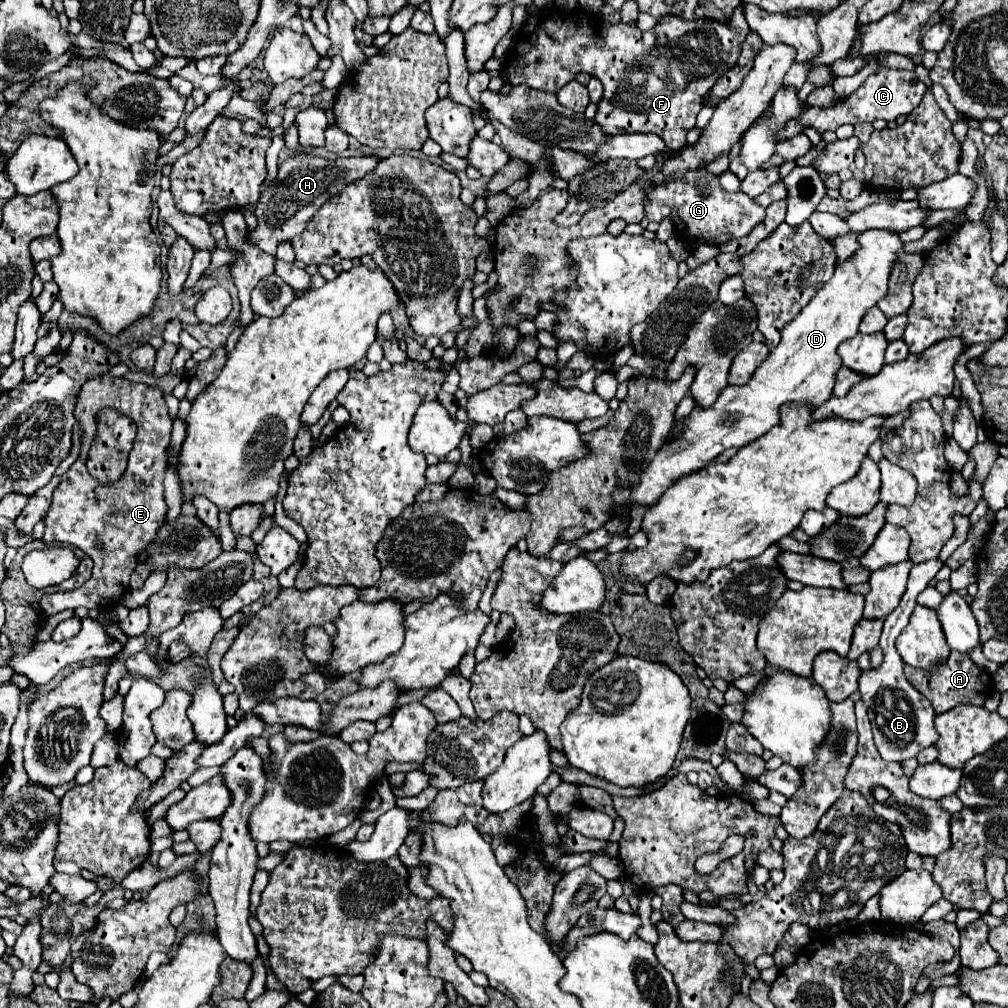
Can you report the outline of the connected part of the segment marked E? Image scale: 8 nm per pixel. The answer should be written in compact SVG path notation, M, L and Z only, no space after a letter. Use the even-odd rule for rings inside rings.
M101 375L95 377L91 381L87 381L79 393L77 399L77 407L75 407L75 417L81 421L83 427L83 445L81 445L81 455L79 459L69 467L69 471L61 477L61 483L57 485L55 493L53 493L53 505L45 515L45 535L43 539L51 539L52 542L68 543L69 545L77 545L81 547L91 559L93 559L93 577L79 588L71 591L59 591L41 597L39 607L43 611L45 617L51 617L63 609L77 609L77 607L87 607L87 609L99 609L99 611L107 611L111 607L117 605L117 601L129 591L129 577L133 573L133 569L137 567L137 553L147 547L149 541L153 541L157 537L159 527L165 523L165 513L167 513L167 505L163 499L163 477L167 471L167 447L169 447L169 437L171 437L171 425L173 421L167 415L167 405L165 405L165 397L159 389L147 387L143 383L129 383L123 377L111 377ZM105 407L113 407L119 413L129 415L135 425L137 425L137 437L133 443L133 449L129 453L129 463L127 469L123 473L123 477L113 483L113 485L101 485L97 483L87 467L87 453L97 437L97 415L101 409Z

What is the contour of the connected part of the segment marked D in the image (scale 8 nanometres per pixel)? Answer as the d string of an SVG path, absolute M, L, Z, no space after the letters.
M867 229L867 231L859 233L859 249L847 261L841 261L835 267L835 275L817 291L813 301L793 321L789 321L783 327L781 343L769 353L769 357L763 361L763 365L753 373L751 381L747 385L727 385L709 409L695 407L693 413L685 419L683 435L677 439L669 439L659 449L657 457L641 473L641 483L633 489L631 503L655 505L655 501L659 501L659 497L665 493L665 489L675 479L703 469L711 459L715 459L719 453L723 453L729 447L743 447L755 439L759 439L775 425L775 409L781 407L783 403L787 403L787 401L789 403L811 403L813 407L819 407L823 401L827 401L833 393L835 373L841 369L837 347L845 339L851 339L859 333L859 321L863 321L865 313L887 295L887 281L889 281L891 269L895 267L895 257L901 249L903 249L903 241L897 231Z

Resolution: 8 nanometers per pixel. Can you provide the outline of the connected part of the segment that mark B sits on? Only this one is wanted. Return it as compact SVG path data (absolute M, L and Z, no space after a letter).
M931 559L931 561L923 561L919 565L913 565L913 569L909 573L907 591L905 591L901 603L897 605L897 609L885 619L885 625L883 625L883 635L879 639L879 647L883 649L883 665L879 665L879 669L865 669L863 675L859 677L859 693L861 693L861 699L867 705L867 711L871 717L875 745L885 761L903 763L905 759L917 757L917 753L921 749L931 747L937 741L937 731L933 727L933 719L935 719L933 705L903 677L905 665L895 649L895 639L907 625L909 615L913 613L913 609L917 605L917 595L929 585L929 581L937 575L937 571L941 567L943 567L941 559Z

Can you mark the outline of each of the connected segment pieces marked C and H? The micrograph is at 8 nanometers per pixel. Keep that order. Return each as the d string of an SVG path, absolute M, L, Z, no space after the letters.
M879 67L879 71L877 71L875 75L871 75L871 77L867 77L867 79L865 79L865 83L863 83L855 93L851 93L849 97L845 97L845 99L837 101L831 109L807 107L799 119L792 120L801 121L801 125L803 125L803 127L811 125L811 127L815 127L819 133L823 133L823 131L835 131L837 127L841 127L841 125L845 125L845 123L855 125L855 123L861 123L861 121L875 121L875 119L895 121L899 115L909 115L909 113L911 113L911 111L921 103L921 99L923 99L923 95L925 95L925 91L927 91L927 85L925 85L925 83L921 83L921 81L915 77L915 73L913 73L913 71Z
M293 155L279 165L277 181L263 193L257 205L257 229L249 231L249 237L265 251L275 255L281 241L291 241L295 235L303 233L309 219L319 211L323 203L341 193L351 181L363 179L367 173L375 171L379 165L377 155L359 155L359 157L337 157L323 159L313 155Z

